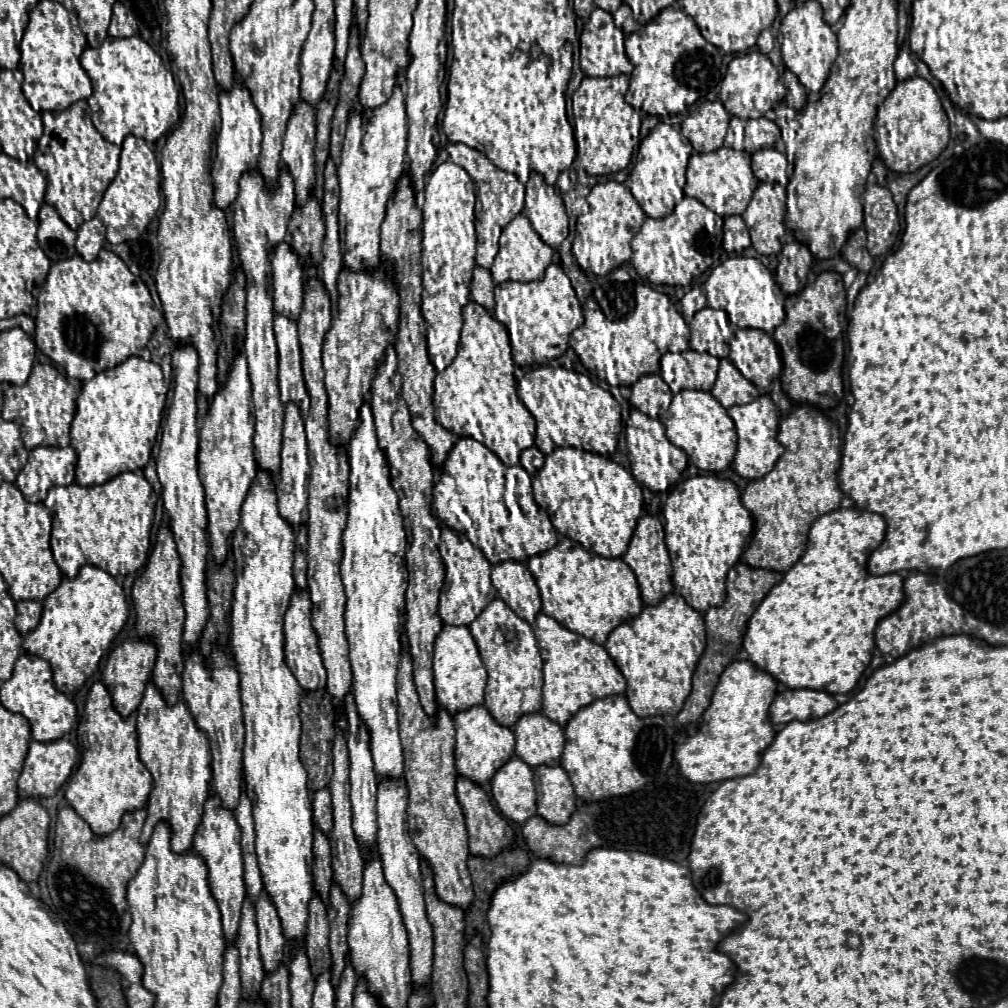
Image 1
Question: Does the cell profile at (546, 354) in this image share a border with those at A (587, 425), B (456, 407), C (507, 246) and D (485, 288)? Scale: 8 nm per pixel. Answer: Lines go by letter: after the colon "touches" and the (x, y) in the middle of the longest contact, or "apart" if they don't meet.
A: touches (536, 366)
B: touches (507, 336)
C: touches (526, 281)
D: touches (494, 298)

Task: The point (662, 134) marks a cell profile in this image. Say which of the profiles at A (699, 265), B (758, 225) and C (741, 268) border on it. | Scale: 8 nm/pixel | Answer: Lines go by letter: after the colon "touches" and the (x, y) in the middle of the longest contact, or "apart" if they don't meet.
A: touches (661, 217)
B: apart
C: apart

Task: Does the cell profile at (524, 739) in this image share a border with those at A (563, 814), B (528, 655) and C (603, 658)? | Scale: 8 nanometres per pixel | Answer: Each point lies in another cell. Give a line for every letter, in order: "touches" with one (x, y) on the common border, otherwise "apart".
A: touches (547, 765)
B: touches (523, 714)
C: touches (552, 719)

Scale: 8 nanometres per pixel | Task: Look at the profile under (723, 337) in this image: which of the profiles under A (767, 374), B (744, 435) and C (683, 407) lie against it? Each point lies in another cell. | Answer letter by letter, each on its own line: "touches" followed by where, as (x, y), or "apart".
A: touches (729, 342)
B: apart
C: apart

